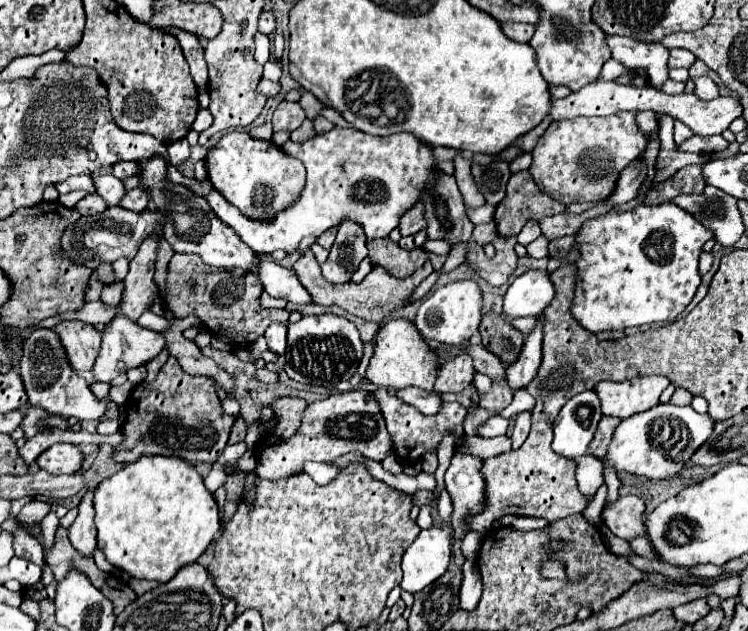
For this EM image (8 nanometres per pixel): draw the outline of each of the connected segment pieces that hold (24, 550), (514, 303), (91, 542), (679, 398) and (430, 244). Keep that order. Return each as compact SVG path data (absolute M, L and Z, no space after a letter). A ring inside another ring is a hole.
M9 517L9 519L1 525L1 529L13 535L13 549L15 549L15 555L17 555L17 557L27 559L27 561L31 561L31 563L35 563L35 565L39 565L39 567L45 565L41 543L39 543L35 537L31 537L25 529L17 527L15 519Z
M527 271L517 277L503 297L503 317L537 317L555 295L553 283L547 271Z
M91 491L83 497L79 505L79 515L75 523L69 527L69 541L71 545L83 555L83 557L93 557L93 551L97 547L95 541L95 523L93 523L93 511L91 511Z
M677 388L670 400L670 403L677 406L688 406L692 400L692 395L683 388Z
M427 240L422 249L427 253L435 253L435 254L448 254L451 250L451 246L445 240Z

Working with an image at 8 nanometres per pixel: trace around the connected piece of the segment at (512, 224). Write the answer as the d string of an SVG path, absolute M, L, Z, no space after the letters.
M525 169L511 175L507 183L507 197L497 205L495 223L501 237L517 237L529 219L539 223L541 219L563 211L565 205L547 197Z

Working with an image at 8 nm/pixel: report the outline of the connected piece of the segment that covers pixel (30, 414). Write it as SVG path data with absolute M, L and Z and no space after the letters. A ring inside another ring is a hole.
M27 407L23 413L23 421L21 421L21 429L25 431L25 439L31 439L33 435L39 433L39 425L45 425L49 429L69 429L67 419L47 413L41 407Z

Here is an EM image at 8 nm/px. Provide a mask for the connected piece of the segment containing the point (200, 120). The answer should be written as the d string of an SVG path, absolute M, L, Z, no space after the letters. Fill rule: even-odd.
M199 109L196 119L193 122L192 129L201 133L208 129L213 122L213 117L208 109Z

